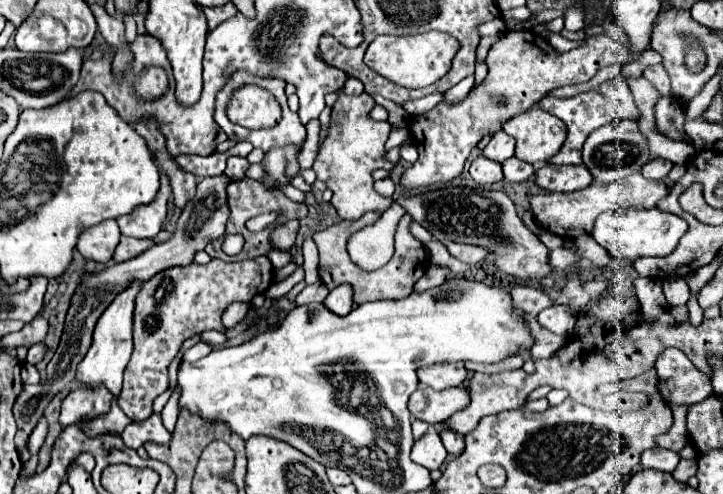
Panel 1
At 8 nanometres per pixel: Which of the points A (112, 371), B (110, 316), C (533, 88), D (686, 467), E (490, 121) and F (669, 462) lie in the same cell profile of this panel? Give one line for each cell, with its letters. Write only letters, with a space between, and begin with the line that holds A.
A B
C E
D
F

